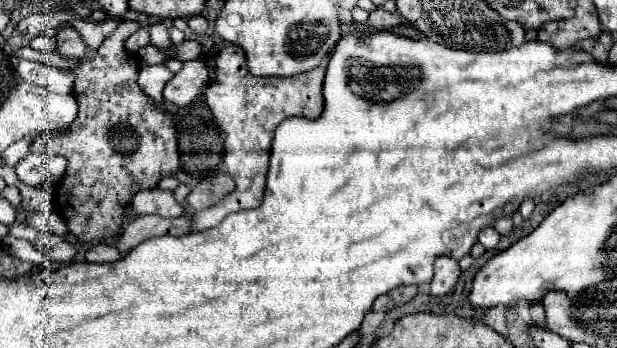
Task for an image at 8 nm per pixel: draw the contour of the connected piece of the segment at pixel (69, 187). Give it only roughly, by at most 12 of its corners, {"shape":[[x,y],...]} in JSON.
{"shape":[[123,20],[97,50],[65,26],[79,118],[59,136],[65,218],[117,236],[179,170],[177,132],[137,84]]}

